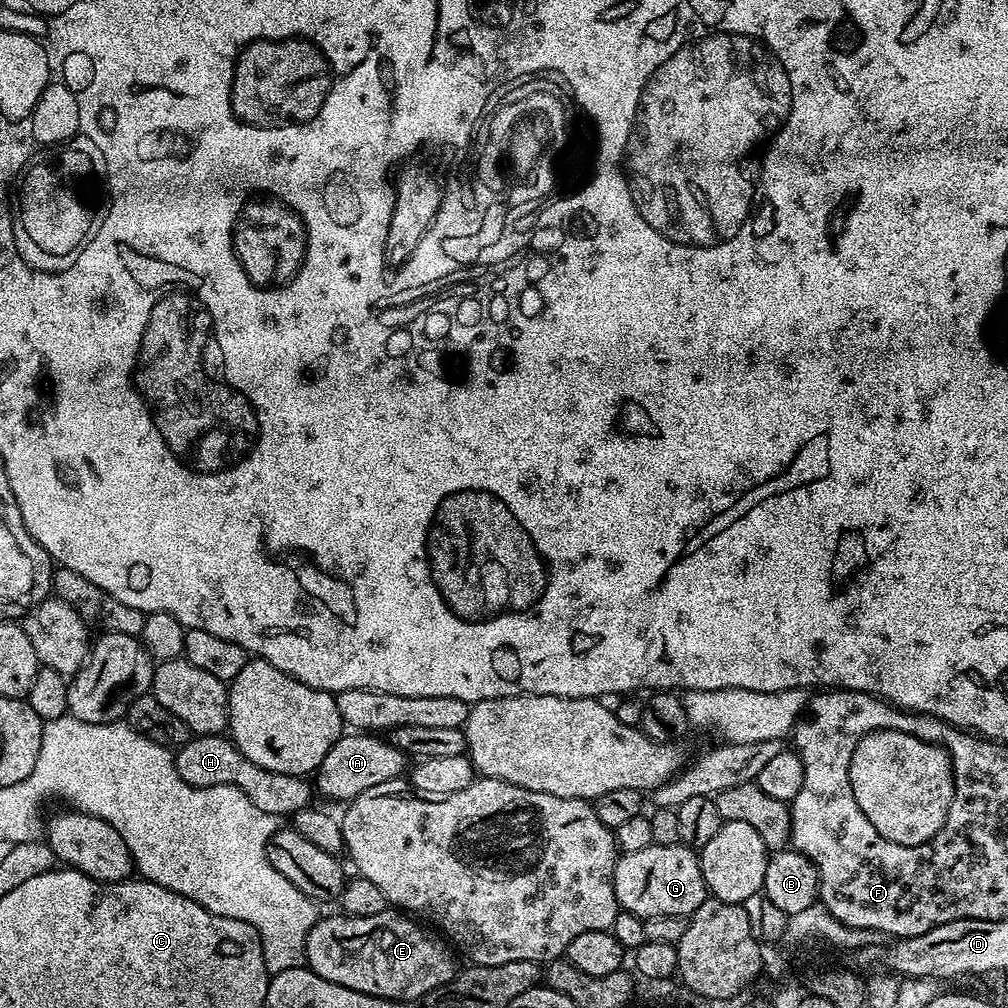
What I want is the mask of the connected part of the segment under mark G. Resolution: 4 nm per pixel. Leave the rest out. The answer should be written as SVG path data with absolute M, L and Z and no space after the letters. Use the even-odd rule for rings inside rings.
M651 844L646 850L638 850L634 854L623 853L616 861L614 870L614 890L616 900L621 909L645 920L659 916L691 917L693 912L702 906L704 900L709 899L710 893L706 882L702 878L700 857L687 844Z

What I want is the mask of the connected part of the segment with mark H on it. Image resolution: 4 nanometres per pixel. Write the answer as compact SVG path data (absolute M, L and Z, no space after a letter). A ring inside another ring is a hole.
M193 735L188 741L180 745L179 748L175 749L174 755L178 776L182 778L184 782L195 788L205 788L206 786L234 786L238 790L242 790L242 794L246 794L246 798L250 798L250 802L254 802L254 806L258 806L258 810L266 810L266 814L277 818L283 818L283 816L286 816L286 818L293 817L295 812L302 811L303 808L309 807L308 788L310 792L310 784L305 777L278 774L274 770L266 770L262 766L250 762L246 758L246 754L238 751L236 745L232 743L227 735Z

